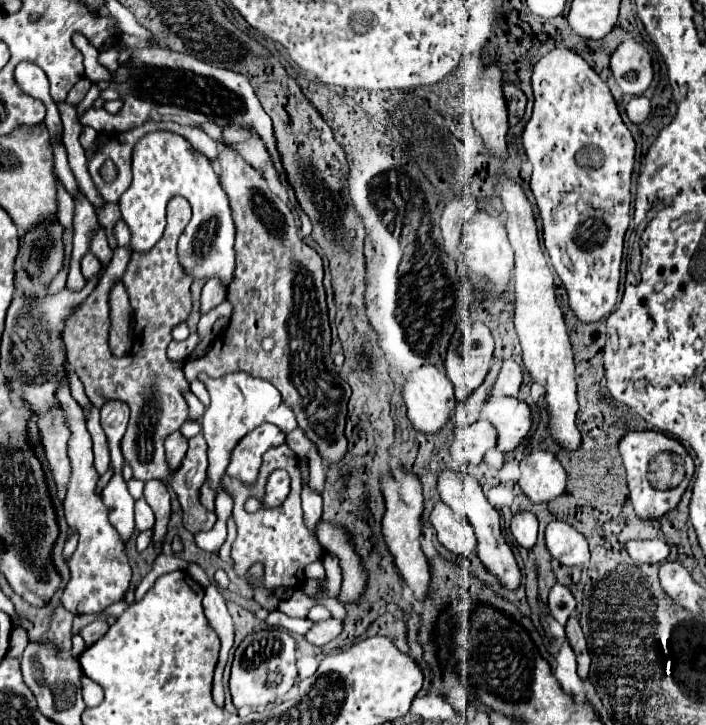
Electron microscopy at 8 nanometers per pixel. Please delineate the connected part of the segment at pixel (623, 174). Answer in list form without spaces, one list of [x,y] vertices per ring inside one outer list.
[[[555,48],[551,50],[547,56],[543,56],[535,66],[533,66],[533,76],[531,76],[531,88],[533,88],[533,96],[535,96],[535,104],[533,104],[533,114],[531,120],[525,124],[523,130],[523,148],[525,154],[529,158],[529,162],[533,164],[533,174],[531,174],[531,190],[539,208],[539,216],[543,220],[543,238],[545,238],[545,246],[551,258],[551,264],[555,268],[555,272],[559,274],[567,296],[569,296],[569,306],[575,312],[575,316],[581,322],[597,322],[605,316],[611,314],[611,310],[615,309],[617,302],[617,292],[619,292],[619,268],[621,268],[621,254],[623,254],[623,236],[627,232],[629,226],[629,206],[631,206],[631,172],[633,172],[633,158],[635,158],[635,142],[633,136],[629,132],[629,128],[625,126],[625,122],[619,116],[617,104],[607,88],[607,84],[595,74],[595,70],[575,52],[567,50],[567,48]]]

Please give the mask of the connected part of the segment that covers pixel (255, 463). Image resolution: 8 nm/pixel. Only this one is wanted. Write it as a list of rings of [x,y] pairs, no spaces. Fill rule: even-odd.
[[[263,424],[255,428],[247,438],[239,440],[239,446],[235,446],[227,474],[231,478],[241,480],[245,486],[253,486],[259,478],[259,468],[261,468],[261,456],[265,450],[271,448],[271,444],[283,444],[285,436],[277,426]]]

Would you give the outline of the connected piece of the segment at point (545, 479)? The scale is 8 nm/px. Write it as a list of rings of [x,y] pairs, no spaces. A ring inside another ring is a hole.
[[[535,450],[521,460],[519,486],[533,504],[547,504],[565,490],[565,470],[555,454]]]

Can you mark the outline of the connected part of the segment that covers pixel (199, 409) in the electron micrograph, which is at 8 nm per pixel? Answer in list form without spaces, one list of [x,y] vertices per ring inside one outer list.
[[[189,392],[189,396],[187,396],[187,400],[189,400],[189,420],[193,420],[193,422],[197,422],[201,416],[203,416],[203,412],[205,412],[205,408],[203,408],[203,404]]]

